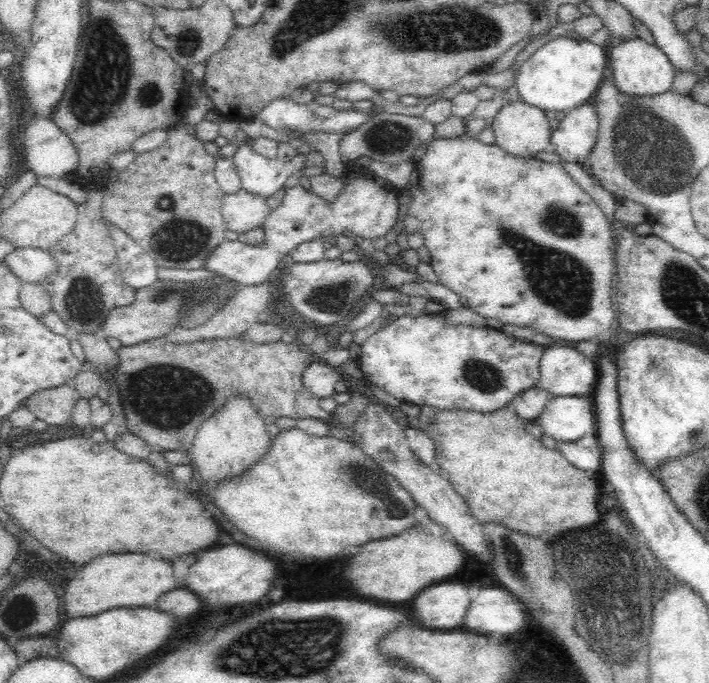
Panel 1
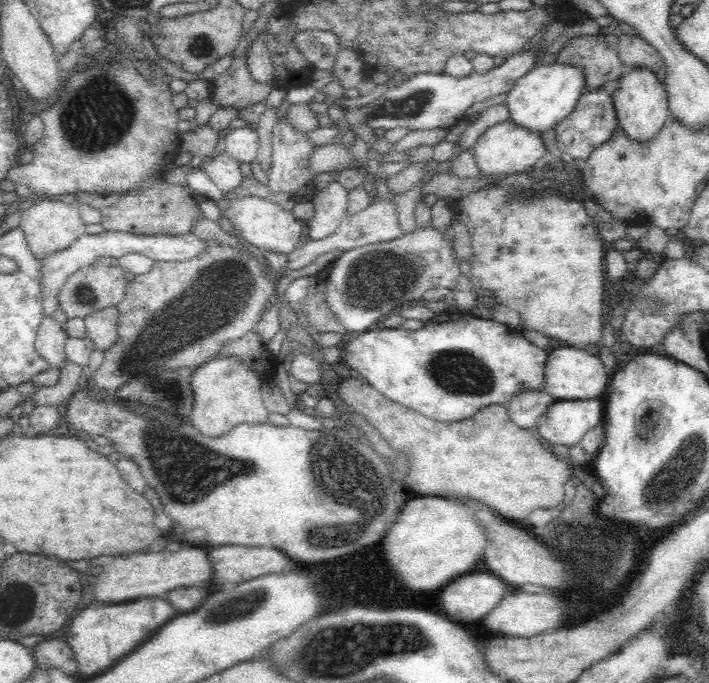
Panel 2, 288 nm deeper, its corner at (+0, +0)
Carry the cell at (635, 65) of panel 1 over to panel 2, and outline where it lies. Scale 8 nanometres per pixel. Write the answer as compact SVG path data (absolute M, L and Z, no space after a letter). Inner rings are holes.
M634 68L630 74L622 76L624 80L620 86L612 92L616 116L620 122L620 128L624 130L624 136L630 142L640 142L648 144L654 142L664 128L666 120L670 118L670 102L668 102L668 92L666 88L658 82L656 74L646 70L646 68Z

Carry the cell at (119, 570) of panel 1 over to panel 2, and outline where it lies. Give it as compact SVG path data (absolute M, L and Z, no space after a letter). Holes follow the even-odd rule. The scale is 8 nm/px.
M192 544L186 548L180 548L178 552L168 552L164 546L156 546L152 550L146 550L146 554L136 554L132 558L120 558L116 556L112 564L104 566L102 574L98 576L94 584L94 596L98 602L110 600L132 600L138 596L168 596L176 588L194 586L198 582L212 580L212 564L208 560L208 552L200 548L200 544Z

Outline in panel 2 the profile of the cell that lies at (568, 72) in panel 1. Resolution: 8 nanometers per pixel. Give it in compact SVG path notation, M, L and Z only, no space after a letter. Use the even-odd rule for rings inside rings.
M552 64L552 66L534 66L528 74L516 80L512 90L508 92L508 112L510 120L516 126L528 128L530 132L542 136L546 130L556 130L556 126L568 118L580 96L584 94L584 72L570 64Z

